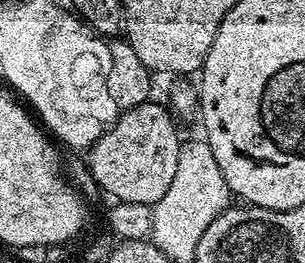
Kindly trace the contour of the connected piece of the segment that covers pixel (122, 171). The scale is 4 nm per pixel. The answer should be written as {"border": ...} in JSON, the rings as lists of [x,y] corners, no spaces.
{"border":[[[149,101],[129,107],[123,113],[116,116],[116,122],[108,130],[98,137],[98,141],[93,143],[86,155],[86,164],[91,173],[97,188],[101,192],[113,195],[113,200],[125,203],[134,201],[135,203],[147,203],[153,205],[164,198],[166,191],[173,184],[174,173],[177,172],[178,151],[182,142],[182,135],[176,132],[178,126],[171,110],[164,107],[157,101]]]}

